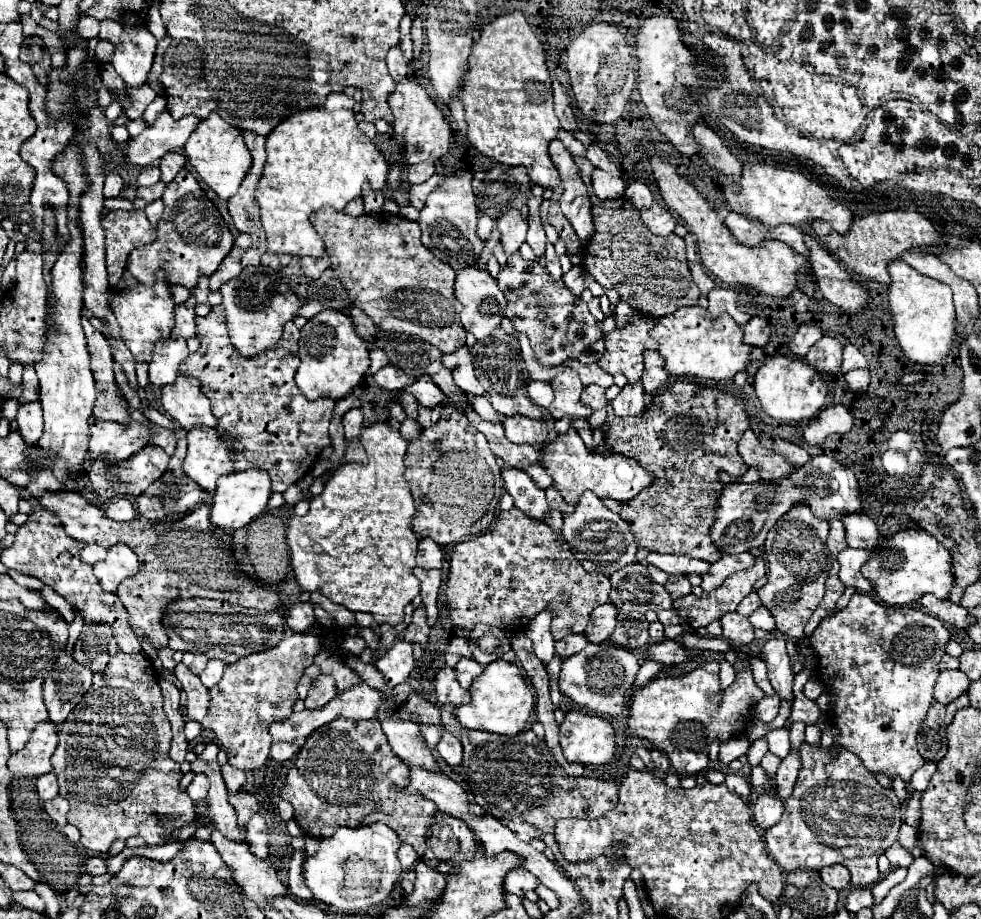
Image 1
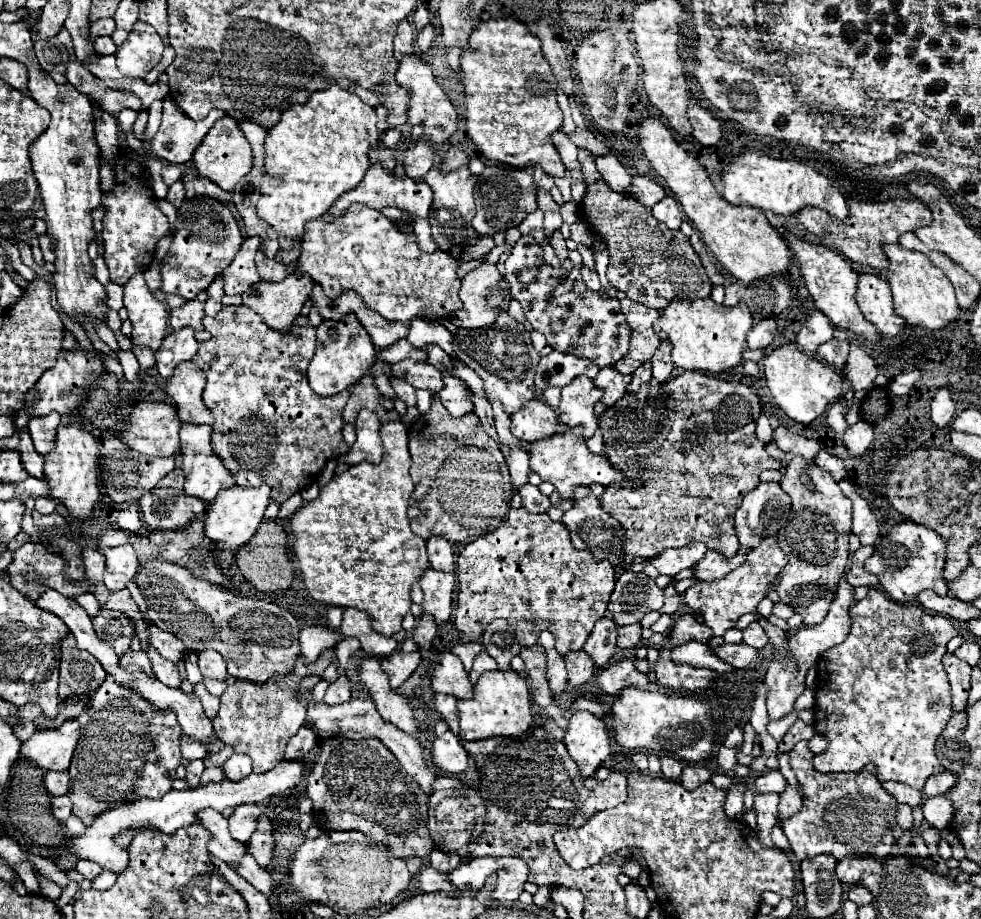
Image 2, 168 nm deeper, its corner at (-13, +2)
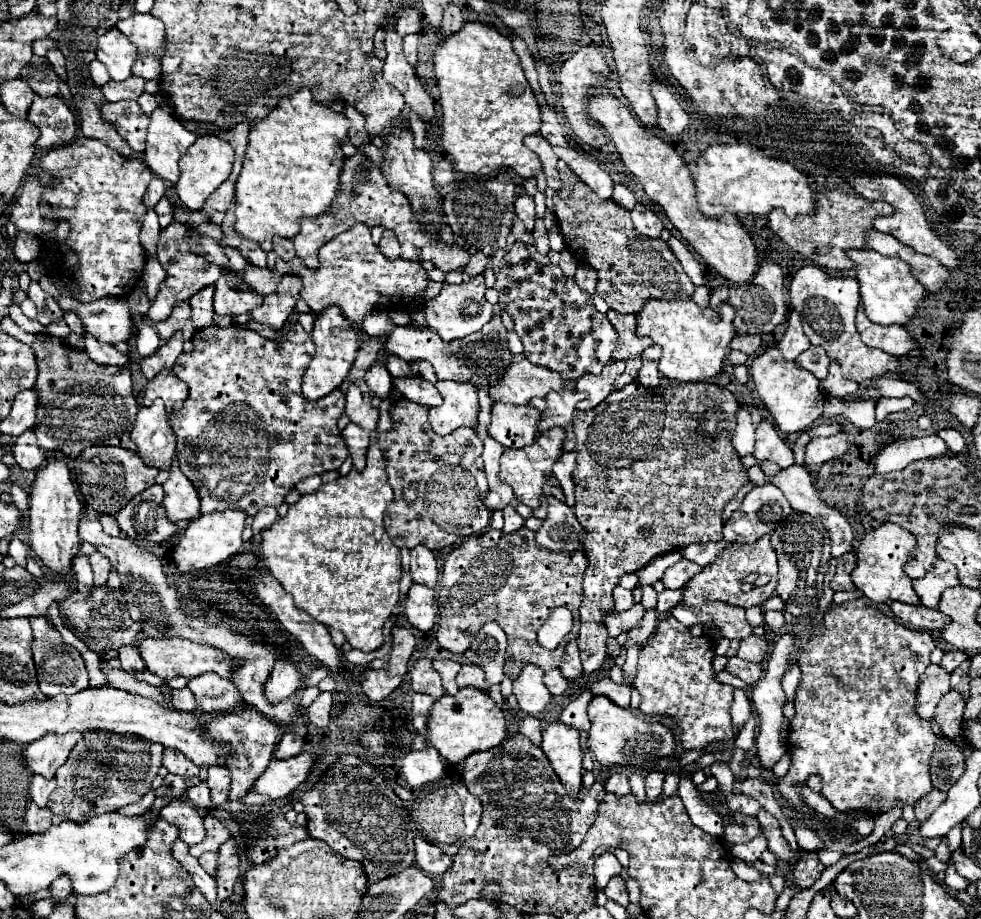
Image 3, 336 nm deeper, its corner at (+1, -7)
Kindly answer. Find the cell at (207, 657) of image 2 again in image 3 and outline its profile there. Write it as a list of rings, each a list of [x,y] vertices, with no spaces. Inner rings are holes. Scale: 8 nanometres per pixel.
[[[216,675],[194,677],[188,681],[188,689],[192,689],[196,709],[202,713],[218,715],[244,709],[244,699],[240,691],[234,687],[234,683],[224,681],[222,677]]]

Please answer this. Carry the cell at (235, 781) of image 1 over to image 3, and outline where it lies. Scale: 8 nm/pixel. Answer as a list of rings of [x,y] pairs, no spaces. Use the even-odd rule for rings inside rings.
[[[210,767],[208,769],[208,787],[212,791],[212,805],[220,807],[228,801],[228,791],[230,791],[230,771],[226,767]]]

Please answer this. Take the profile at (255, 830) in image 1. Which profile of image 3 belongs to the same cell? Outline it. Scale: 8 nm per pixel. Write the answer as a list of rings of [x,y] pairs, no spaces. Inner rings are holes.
[[[228,839],[218,851],[218,863],[214,875],[218,883],[218,901],[224,901],[232,895],[238,875],[240,875],[240,859],[238,859],[236,839]]]

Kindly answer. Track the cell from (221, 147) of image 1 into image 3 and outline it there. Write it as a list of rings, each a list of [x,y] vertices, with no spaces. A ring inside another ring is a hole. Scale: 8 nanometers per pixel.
[[[206,135],[206,137],[198,137],[196,143],[192,143],[188,151],[180,157],[178,163],[180,163],[180,179],[176,183],[178,197],[184,209],[200,211],[204,201],[228,179],[234,163],[234,149],[230,147],[230,143],[218,139],[216,135]]]

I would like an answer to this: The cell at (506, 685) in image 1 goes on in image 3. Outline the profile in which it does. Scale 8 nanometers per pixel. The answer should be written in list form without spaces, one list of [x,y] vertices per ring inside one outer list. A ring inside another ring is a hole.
[[[464,687],[456,695],[444,693],[430,713],[428,713],[428,735],[426,743],[434,747],[448,763],[462,763],[468,755],[478,751],[488,751],[498,747],[506,739],[506,719],[502,709],[490,699],[488,693],[480,693],[480,689]]]

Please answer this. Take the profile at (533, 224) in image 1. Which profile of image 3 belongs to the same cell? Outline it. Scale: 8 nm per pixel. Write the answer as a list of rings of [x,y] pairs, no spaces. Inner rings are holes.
[[[520,195],[514,201],[514,213],[524,221],[528,233],[532,233],[534,229],[534,219],[536,219],[536,211],[534,211],[534,201],[528,195]]]

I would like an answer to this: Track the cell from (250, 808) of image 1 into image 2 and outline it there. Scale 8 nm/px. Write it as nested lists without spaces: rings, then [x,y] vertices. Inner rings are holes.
[[[244,804],[230,816],[230,832],[234,840],[246,842],[256,830],[256,820],[262,816],[262,808],[258,804]]]

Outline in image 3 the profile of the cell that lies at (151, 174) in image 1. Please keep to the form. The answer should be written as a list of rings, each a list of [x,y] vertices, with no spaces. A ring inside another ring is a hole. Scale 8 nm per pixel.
[[[154,177],[152,181],[150,181],[150,185],[148,185],[148,189],[146,189],[146,193],[144,193],[144,205],[146,207],[156,207],[156,203],[162,199],[162,195],[164,195],[164,181],[160,179],[160,177]]]

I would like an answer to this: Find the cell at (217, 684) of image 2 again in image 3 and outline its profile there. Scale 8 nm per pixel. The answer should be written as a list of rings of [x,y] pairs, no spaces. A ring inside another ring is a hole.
[[[184,687],[180,691],[172,691],[170,697],[172,697],[172,707],[176,711],[196,711],[196,701],[188,687]]]

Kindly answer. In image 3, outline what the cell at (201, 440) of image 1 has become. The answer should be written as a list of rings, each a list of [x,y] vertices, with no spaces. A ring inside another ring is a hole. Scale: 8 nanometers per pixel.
[[[174,459],[172,467],[170,467],[170,477],[162,485],[162,489],[164,489],[162,505],[172,523],[192,521],[196,517],[200,517],[200,501],[198,501],[200,497],[198,497],[196,489],[192,487],[192,483],[184,477],[184,473],[180,473],[178,459]]]

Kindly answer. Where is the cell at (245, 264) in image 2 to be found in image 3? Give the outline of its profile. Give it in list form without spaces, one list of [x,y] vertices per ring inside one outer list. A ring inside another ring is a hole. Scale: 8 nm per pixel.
[[[222,275],[216,281],[216,293],[214,293],[214,311],[218,315],[240,315],[244,311],[252,311],[260,307],[262,297],[252,291],[236,291],[226,285],[226,277]]]

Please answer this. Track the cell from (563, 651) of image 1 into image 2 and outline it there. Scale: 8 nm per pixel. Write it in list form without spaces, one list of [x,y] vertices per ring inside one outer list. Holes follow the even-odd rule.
[[[584,650],[570,652],[570,654],[564,656],[564,660],[566,660],[568,684],[570,684],[570,686],[580,686],[580,684],[584,684],[586,680],[590,680],[590,676],[592,676],[594,670],[596,670],[594,660],[592,660]]]

